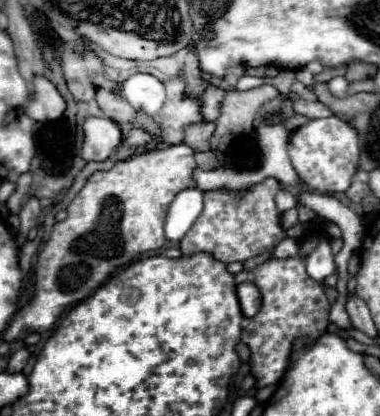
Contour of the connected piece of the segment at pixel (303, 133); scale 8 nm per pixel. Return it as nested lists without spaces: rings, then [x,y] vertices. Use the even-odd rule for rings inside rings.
[[[329,116],[323,120],[311,120],[289,138],[289,158],[297,176],[307,184],[309,190],[337,194],[345,192],[355,176],[359,164],[359,140],[357,132],[343,120]]]

